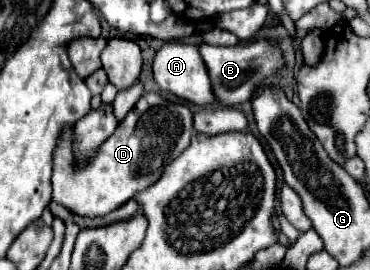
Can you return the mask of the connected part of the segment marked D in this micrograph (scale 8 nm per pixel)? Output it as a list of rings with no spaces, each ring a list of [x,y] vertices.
[[[148,92],[118,124],[118,130],[102,144],[102,150],[98,150],[94,160],[88,166],[74,170],[70,128],[64,132],[64,138],[54,154],[52,200],[80,216],[106,216],[112,210],[120,208],[124,202],[132,200],[144,188],[152,186],[162,176],[164,168],[186,150],[192,132],[192,112],[186,104],[168,102],[160,94]]]

